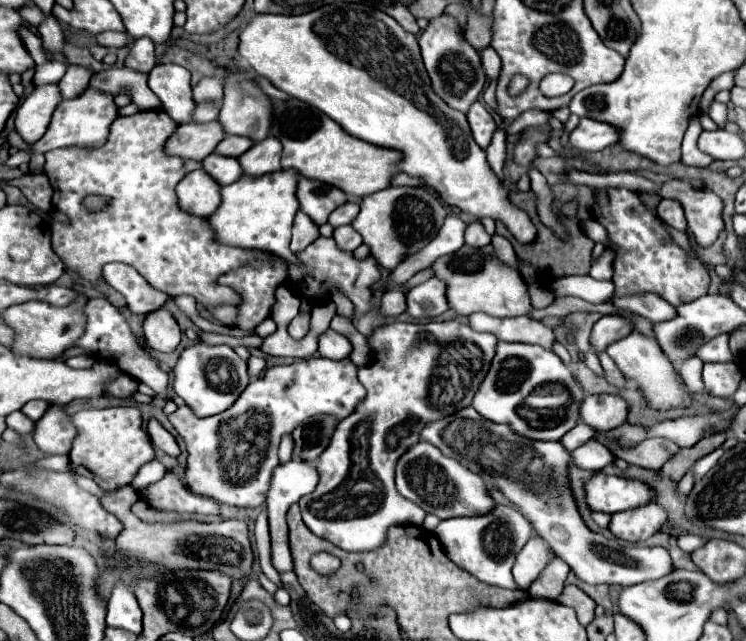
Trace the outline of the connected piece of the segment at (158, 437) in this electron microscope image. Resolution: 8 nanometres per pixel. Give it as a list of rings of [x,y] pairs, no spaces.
[[[155,418],[149,420],[147,432],[149,432],[149,436],[151,436],[151,442],[153,442],[157,448],[161,448],[163,452],[167,452],[169,456],[179,456],[179,454],[181,454],[177,442],[175,442],[175,438],[173,438],[173,434],[169,434]]]

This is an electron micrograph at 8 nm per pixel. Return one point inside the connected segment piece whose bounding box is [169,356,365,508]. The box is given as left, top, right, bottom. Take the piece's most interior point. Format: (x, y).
(232, 455)

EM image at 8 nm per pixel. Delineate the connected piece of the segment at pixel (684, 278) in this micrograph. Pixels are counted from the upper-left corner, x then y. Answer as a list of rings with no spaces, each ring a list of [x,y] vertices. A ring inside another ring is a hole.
[[[609,188],[609,210],[601,216],[597,204],[593,206],[595,218],[607,228],[611,248],[615,250],[615,294],[641,294],[641,292],[657,292],[667,298],[675,308],[685,302],[693,302],[699,296],[707,294],[709,274],[705,266],[695,258],[695,254],[687,254],[681,250],[675,240],[667,234],[661,222],[641,204],[635,192],[627,188]]]

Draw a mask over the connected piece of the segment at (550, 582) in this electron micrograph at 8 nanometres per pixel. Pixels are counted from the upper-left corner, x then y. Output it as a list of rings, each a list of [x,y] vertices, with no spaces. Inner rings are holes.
[[[555,558],[555,562],[551,562],[551,566],[547,566],[547,570],[543,570],[543,574],[539,574],[539,578],[529,586],[529,594],[533,598],[557,598],[563,590],[565,578],[569,574],[569,566],[561,560]]]

